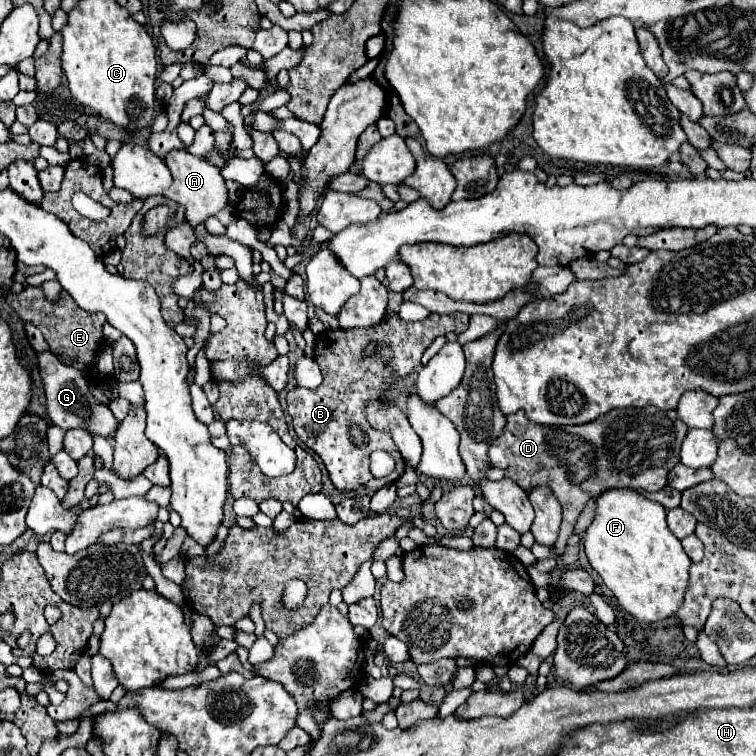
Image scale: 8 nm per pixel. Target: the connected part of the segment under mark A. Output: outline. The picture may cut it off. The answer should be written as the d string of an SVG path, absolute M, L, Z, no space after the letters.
M174 150L168 152L164 158L164 164L170 168L172 172L172 184L166 190L166 194L162 194L164 198L184 206L186 210L186 220L192 226L202 224L208 216L214 216L218 210L222 210L226 206L228 200L228 190L226 190L226 182L220 176L220 170L216 166L212 166L210 162L192 156L186 150Z

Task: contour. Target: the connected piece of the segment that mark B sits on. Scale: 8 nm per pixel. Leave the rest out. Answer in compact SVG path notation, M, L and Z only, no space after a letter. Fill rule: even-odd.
M430 314L420 322L404 322L398 316L392 316L386 318L380 326L370 330L368 328L336 330L336 332L326 330L318 336L314 360L322 368L324 382L316 390L308 388L290 390L286 394L288 402L286 410L292 418L298 438L322 458L328 476L338 490L350 492L366 488L366 492L372 494L382 486L396 482L402 476L406 462L400 458L398 448L394 446L390 434L370 430L364 416L366 404L370 400L382 398L382 394L390 388L390 384L396 378L402 378L410 374L416 366L420 366L420 358L424 350L434 342L434 338L464 332L468 326L468 318L470 318L468 314L446 314L446 316ZM368 342L376 342L378 348L374 356L364 358L362 350ZM374 450L386 450L396 458L396 470L390 476L378 480L372 478L368 470L370 462L368 456Z

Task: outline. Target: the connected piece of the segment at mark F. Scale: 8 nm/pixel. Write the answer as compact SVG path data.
M614 488L606 490L596 498L596 514L592 524L584 532L584 552L590 566L600 574L604 584L612 590L618 604L630 612L640 622L656 622L674 616L678 606L684 600L684 590L688 586L688 568L690 558L682 550L680 540L670 534L666 524L666 508L658 502L648 500L644 494L632 488Z

